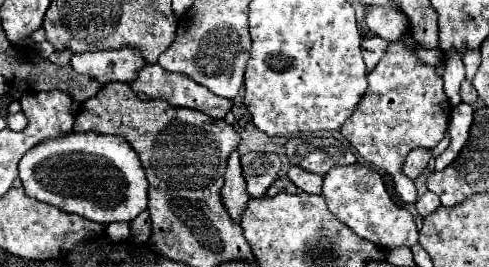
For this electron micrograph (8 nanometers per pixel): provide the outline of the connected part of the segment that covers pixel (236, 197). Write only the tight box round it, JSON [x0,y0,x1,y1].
[221,150,251,224]

